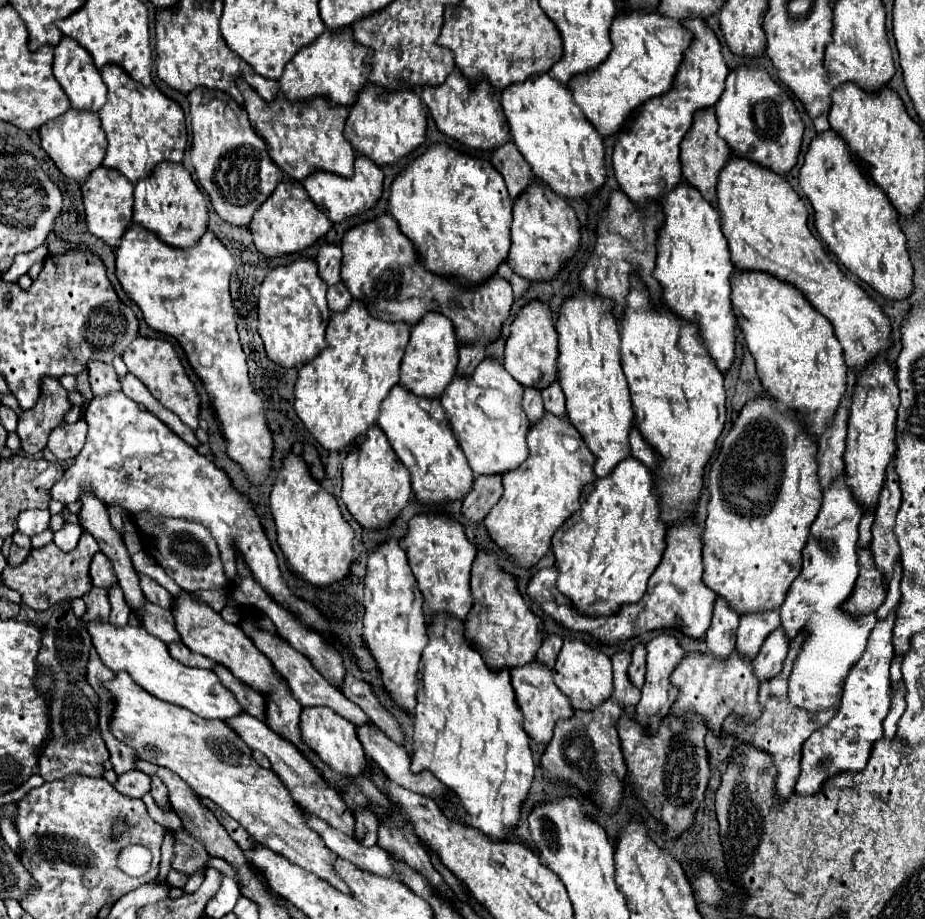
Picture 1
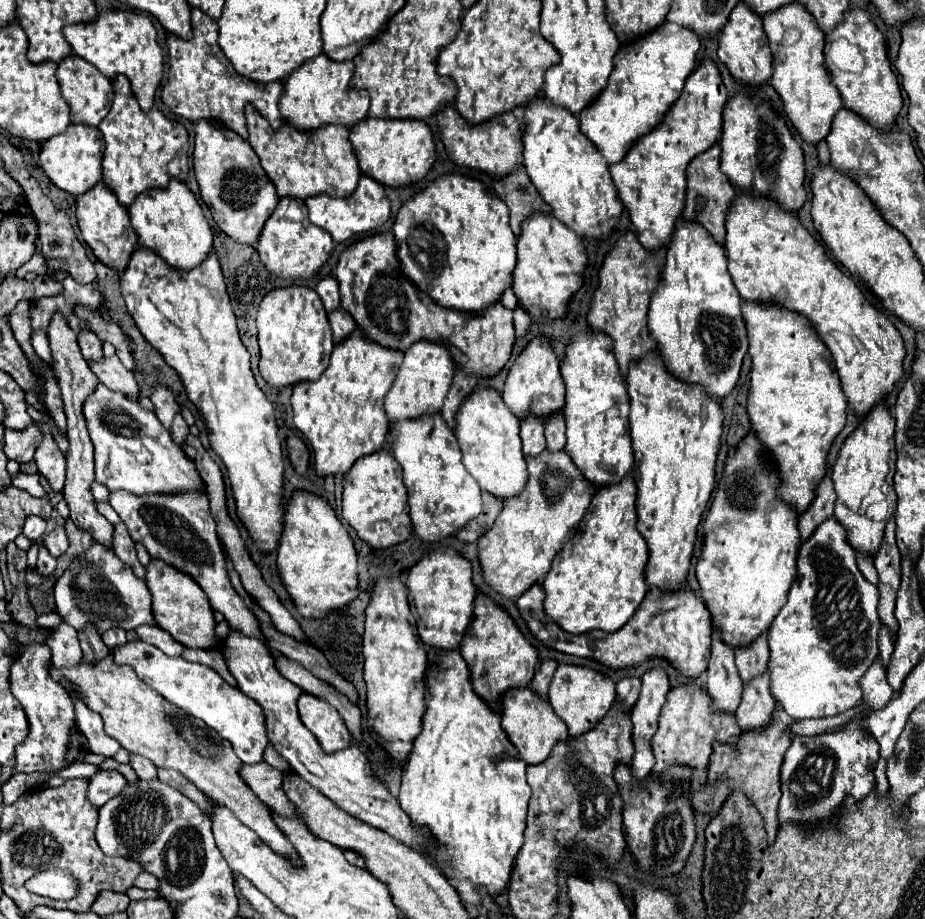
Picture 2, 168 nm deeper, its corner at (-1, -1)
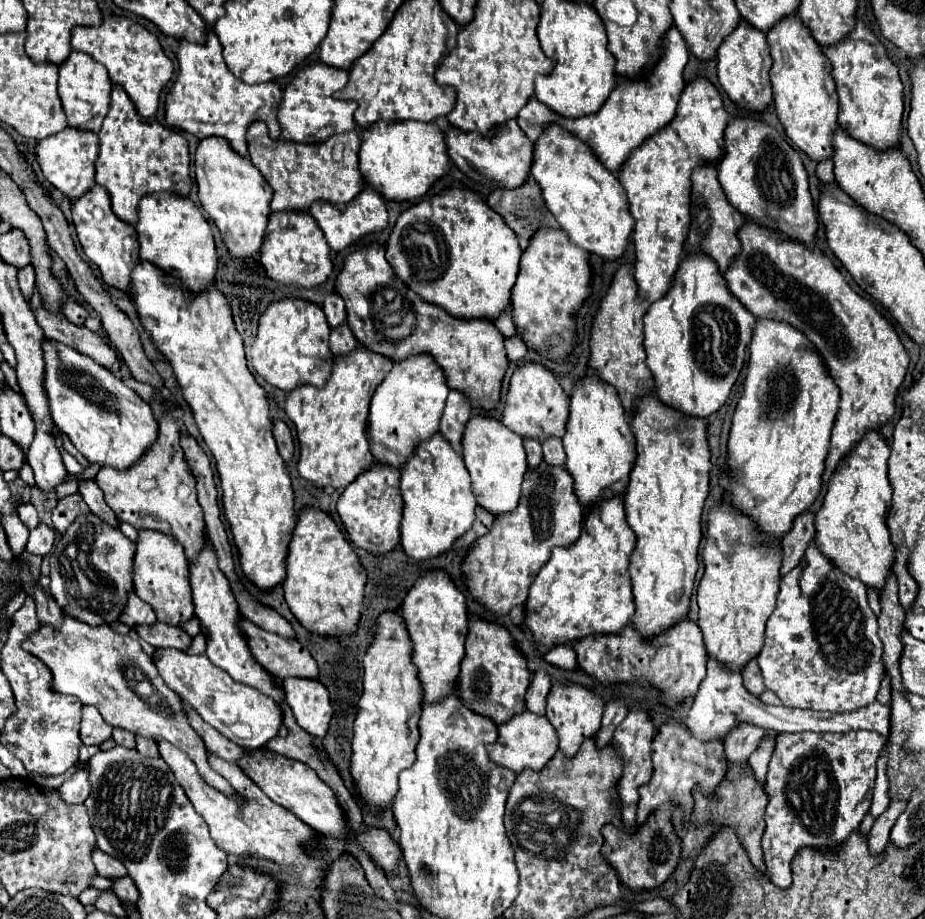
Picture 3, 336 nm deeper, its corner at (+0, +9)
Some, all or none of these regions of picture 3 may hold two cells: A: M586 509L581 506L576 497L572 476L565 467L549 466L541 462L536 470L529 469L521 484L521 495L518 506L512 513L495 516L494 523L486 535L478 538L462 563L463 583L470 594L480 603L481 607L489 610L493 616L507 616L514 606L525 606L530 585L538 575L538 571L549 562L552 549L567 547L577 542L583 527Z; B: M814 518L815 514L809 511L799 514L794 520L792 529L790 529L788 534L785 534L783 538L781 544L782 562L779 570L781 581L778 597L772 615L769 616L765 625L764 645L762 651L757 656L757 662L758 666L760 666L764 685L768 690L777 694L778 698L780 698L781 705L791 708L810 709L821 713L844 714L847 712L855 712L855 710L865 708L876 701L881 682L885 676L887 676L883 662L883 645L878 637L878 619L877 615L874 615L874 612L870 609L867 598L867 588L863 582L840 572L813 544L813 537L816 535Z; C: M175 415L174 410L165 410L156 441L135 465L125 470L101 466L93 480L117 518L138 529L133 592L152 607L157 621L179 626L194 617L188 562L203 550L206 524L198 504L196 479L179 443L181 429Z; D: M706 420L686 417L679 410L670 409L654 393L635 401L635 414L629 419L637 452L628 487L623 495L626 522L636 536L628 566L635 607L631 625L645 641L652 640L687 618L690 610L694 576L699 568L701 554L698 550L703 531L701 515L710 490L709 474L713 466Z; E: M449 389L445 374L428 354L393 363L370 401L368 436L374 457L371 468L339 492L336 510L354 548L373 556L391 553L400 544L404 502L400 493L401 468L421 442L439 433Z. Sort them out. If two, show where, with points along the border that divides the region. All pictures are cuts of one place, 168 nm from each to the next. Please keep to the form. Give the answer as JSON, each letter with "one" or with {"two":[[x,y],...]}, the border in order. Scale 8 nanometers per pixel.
{"A":"one","B":{"two":[[812,543],[805,549],[803,558],[798,566],[781,577]]},"C":{"two":[[138,529],[144,528],[169,534],[183,548],[185,555],[189,558]]},"D":"one","E":{"two":[[374,463],[390,465],[400,471]]}}

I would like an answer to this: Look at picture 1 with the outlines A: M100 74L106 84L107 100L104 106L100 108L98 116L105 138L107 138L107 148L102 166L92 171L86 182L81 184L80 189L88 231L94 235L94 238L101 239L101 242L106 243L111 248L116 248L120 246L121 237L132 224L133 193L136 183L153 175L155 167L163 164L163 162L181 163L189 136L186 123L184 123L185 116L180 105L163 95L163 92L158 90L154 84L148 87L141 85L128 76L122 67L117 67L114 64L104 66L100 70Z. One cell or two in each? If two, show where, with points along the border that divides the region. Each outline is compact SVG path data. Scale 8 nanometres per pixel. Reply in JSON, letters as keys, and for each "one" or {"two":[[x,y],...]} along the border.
{"A":{"two":[[102,166],[117,170],[134,185]]}}

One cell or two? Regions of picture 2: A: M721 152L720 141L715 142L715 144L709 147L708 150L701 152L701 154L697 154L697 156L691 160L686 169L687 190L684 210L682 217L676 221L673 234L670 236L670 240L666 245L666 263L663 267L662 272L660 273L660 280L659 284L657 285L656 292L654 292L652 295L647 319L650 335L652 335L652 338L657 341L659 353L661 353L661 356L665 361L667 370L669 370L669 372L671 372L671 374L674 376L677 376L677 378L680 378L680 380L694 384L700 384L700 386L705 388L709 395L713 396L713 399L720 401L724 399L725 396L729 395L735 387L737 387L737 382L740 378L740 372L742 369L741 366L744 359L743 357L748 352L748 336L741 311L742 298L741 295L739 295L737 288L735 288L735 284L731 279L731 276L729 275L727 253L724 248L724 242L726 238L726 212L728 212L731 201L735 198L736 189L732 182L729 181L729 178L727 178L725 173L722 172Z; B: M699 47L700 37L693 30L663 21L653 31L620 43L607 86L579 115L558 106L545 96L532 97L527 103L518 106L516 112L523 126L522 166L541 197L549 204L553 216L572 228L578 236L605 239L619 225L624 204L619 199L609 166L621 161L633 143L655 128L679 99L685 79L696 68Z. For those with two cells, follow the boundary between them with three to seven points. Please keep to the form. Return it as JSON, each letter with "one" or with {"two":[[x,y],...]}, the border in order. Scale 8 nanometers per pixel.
{"A":{"two":[[682,217],[691,222],[698,222],[723,245]]},"B":{"two":[[578,115],[580,130],[599,150],[609,165]]}}

